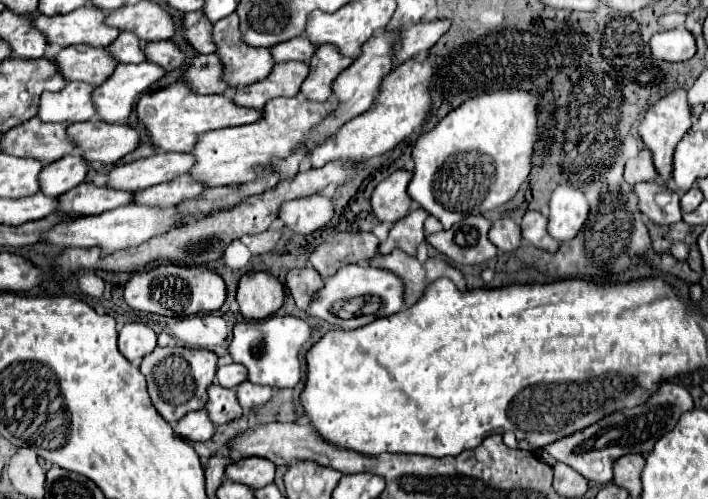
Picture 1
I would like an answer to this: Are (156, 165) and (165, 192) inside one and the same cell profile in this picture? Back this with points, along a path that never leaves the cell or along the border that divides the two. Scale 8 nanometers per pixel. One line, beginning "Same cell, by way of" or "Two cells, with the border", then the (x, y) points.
Two cells, with the border (136, 193), (160, 183), (172, 181), (172, 179), (180, 175), (188, 174)

